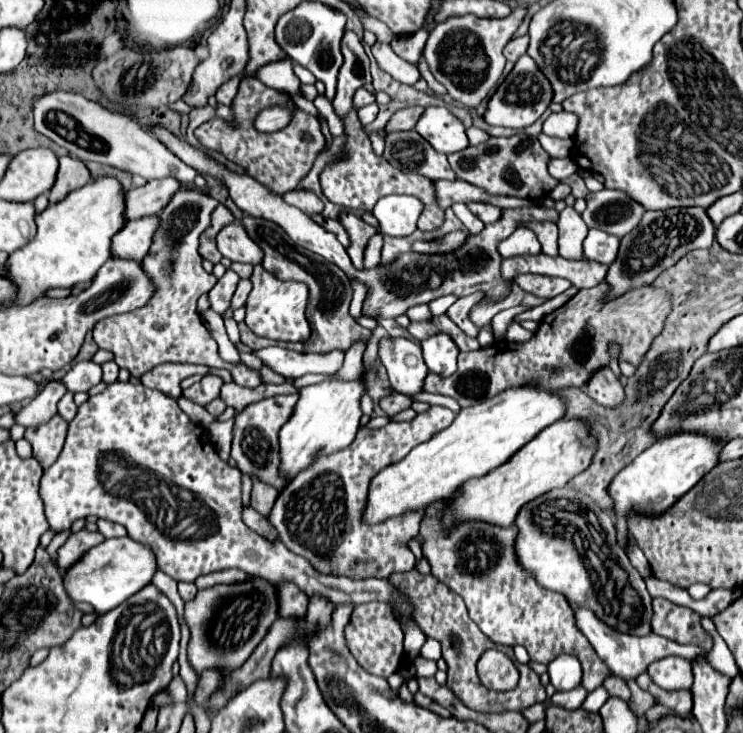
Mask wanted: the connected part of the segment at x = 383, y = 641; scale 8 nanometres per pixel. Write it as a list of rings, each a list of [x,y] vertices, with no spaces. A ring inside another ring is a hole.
[[[370,601],[354,607],[354,613],[350,615],[350,621],[346,625],[346,645],[354,655],[354,659],[358,661],[358,665],[362,665],[362,669],[382,679],[388,679],[408,661],[402,647],[400,625],[396,623],[394,613],[386,603]]]

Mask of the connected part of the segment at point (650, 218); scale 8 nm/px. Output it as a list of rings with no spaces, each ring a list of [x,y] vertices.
[[[674,207],[674,209],[664,209],[664,211],[646,211],[642,215],[642,221],[636,225],[636,229],[630,231],[628,235],[624,235],[620,241],[618,257],[610,265],[608,275],[606,275],[606,283],[610,289],[606,291],[604,299],[610,301],[610,297],[620,297],[622,293],[626,293],[630,289],[650,285],[664,269],[676,265],[686,253],[690,253],[694,249],[708,249],[708,245],[712,241],[714,241],[714,223],[710,221],[710,217],[706,217],[704,207]]]

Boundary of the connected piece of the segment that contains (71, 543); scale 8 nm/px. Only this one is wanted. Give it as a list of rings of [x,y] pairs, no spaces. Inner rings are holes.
[[[82,529],[78,533],[72,533],[68,537],[68,541],[58,549],[58,565],[62,569],[68,569],[74,561],[78,561],[82,557],[84,551],[88,551],[90,547],[94,547],[94,545],[98,545],[102,541],[104,541],[104,537],[98,531],[92,533],[88,529]]]

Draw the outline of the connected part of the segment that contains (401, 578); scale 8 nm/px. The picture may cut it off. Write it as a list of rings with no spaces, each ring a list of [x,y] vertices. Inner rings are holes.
[[[416,569],[406,571],[406,573],[394,573],[394,575],[390,575],[390,581],[398,589],[408,593],[410,601],[416,607],[414,619],[420,625],[420,629],[426,633],[426,637],[434,637],[440,641],[442,657],[448,663],[448,687],[462,699],[462,703],[466,707],[476,709],[476,711],[502,713],[502,711],[522,711],[522,709],[546,699],[546,693],[544,693],[544,687],[542,687],[538,675],[528,665],[522,665],[522,663],[518,663],[520,683],[512,691],[498,693],[498,691],[486,689],[480,683],[480,679],[476,675],[476,661],[486,649],[494,649],[498,645],[492,643],[486,635],[482,635],[482,631],[470,621],[466,605],[464,605],[462,597],[458,597],[458,593],[454,593],[452,589],[446,589],[446,585],[442,585],[434,575],[422,575]]]

